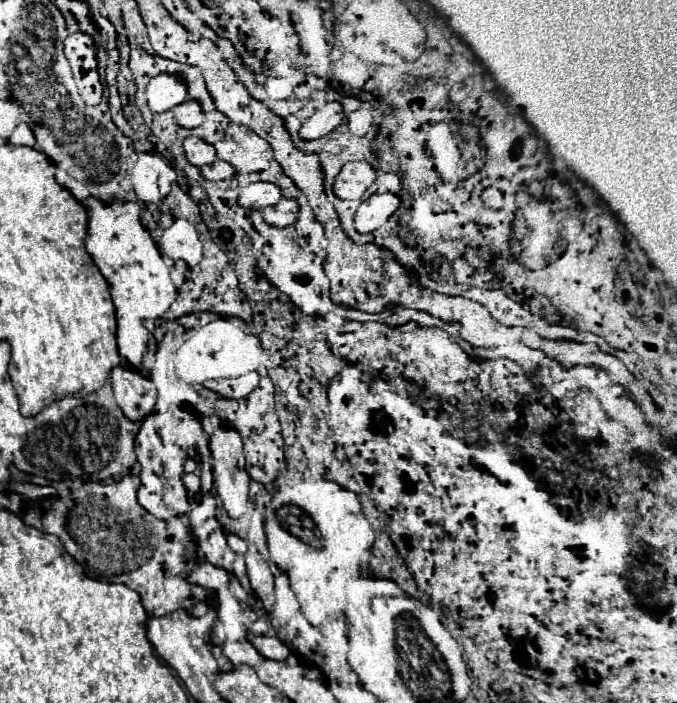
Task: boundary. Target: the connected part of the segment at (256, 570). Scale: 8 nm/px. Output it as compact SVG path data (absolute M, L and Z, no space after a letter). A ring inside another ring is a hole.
M248 549L244 553L244 561L250 589L262 599L266 611L270 611L274 605L274 575L268 569L268 559L258 549Z

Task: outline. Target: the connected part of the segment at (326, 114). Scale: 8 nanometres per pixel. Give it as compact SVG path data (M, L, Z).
M328 101L322 109L318 109L310 119L306 119L302 123L302 127L298 129L298 135L302 139L316 139L322 137L326 133L330 133L344 117L344 109L340 103L336 101Z

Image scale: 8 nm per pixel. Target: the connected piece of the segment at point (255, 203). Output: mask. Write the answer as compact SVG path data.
M258 181L258 183L248 183L248 185L240 187L236 201L244 209L260 209L266 205L274 205L280 197L282 195L280 195L276 185Z

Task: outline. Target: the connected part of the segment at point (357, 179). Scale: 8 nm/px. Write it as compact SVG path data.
M354 161L354 163L346 163L336 179L344 183L360 183L364 189L376 179L376 171L366 161Z

